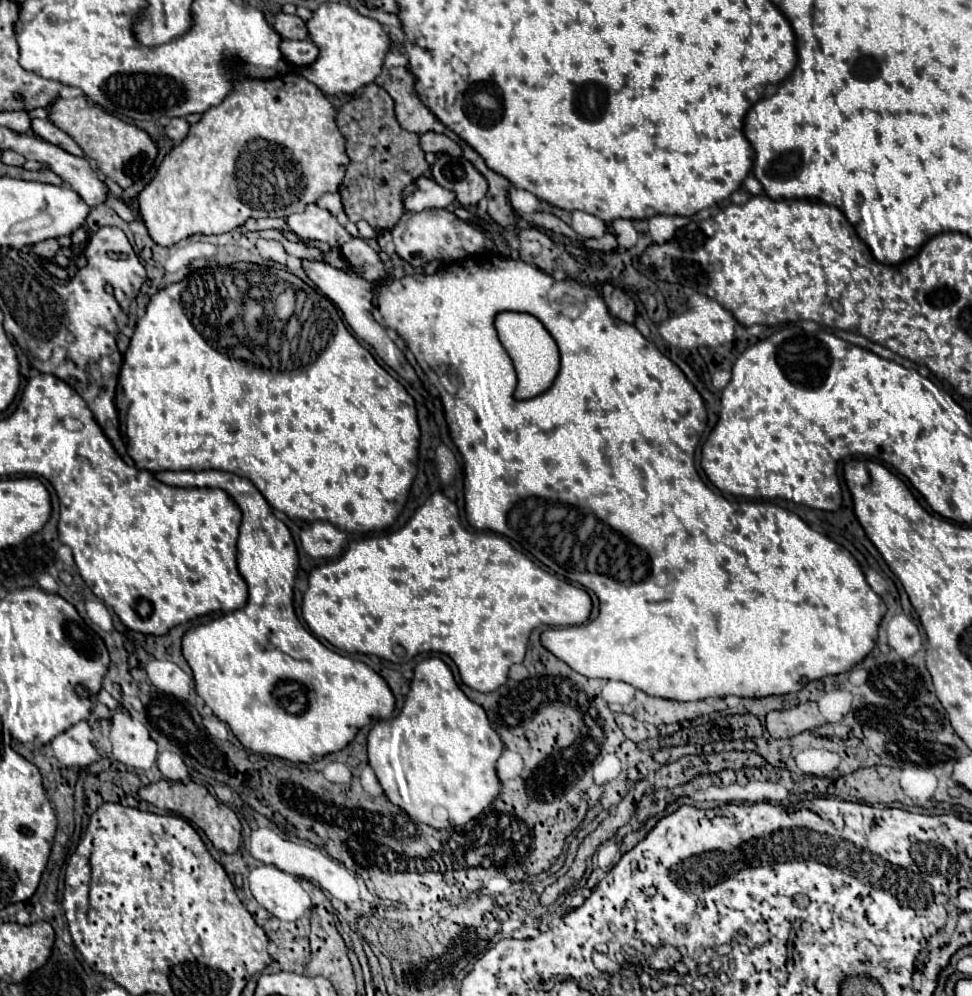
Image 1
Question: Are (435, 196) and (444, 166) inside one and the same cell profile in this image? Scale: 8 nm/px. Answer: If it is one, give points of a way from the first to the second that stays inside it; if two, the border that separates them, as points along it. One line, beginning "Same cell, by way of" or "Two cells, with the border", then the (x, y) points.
Two cells, with the border (429, 174), (433, 178), (433, 181), (436, 181), (441, 187), (451, 190), (452, 192), (455, 192), (456, 203)

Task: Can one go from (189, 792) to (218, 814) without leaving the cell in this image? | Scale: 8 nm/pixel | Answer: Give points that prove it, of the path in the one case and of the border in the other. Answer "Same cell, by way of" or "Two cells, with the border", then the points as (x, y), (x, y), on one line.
Same cell, by way of (199, 810)

